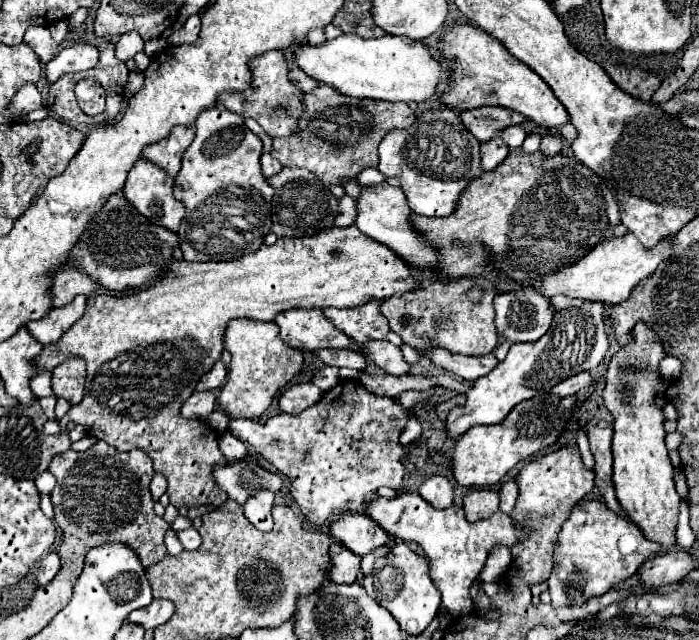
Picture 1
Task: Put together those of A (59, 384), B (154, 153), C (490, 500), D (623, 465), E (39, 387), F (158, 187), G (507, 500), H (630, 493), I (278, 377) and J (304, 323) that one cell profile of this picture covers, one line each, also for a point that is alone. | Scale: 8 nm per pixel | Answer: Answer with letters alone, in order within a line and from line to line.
A
B
C
D H
E
F
G
I
J

